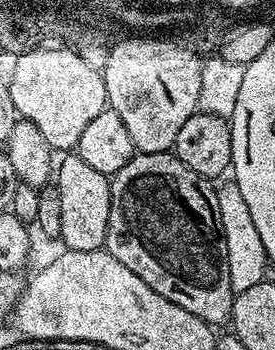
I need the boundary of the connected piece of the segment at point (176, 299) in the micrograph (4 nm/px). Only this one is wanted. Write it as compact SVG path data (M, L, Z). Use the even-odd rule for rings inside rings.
M171 151L165 153L136 152L110 178L110 183L111 202L109 203L109 227L107 228L107 243L105 246L107 253L113 255L113 259L117 259L117 263L129 267L129 271L133 271L133 275L145 279L145 283L149 283L149 287L153 287L153 291L157 291L157 295L165 295L165 299L169 299L169 303L177 303L177 307L185 307L185 311L189 311L189 315L197 315L197 319L201 319L206 325L212 327L226 326L231 320L235 293L229 283L229 263L227 262L227 252L225 251L223 232L221 231L221 219L217 207L219 195L216 186L208 178L197 175L197 171L189 171L189 167L185 167L185 163L181 163L181 159L177 159L174 152Z

